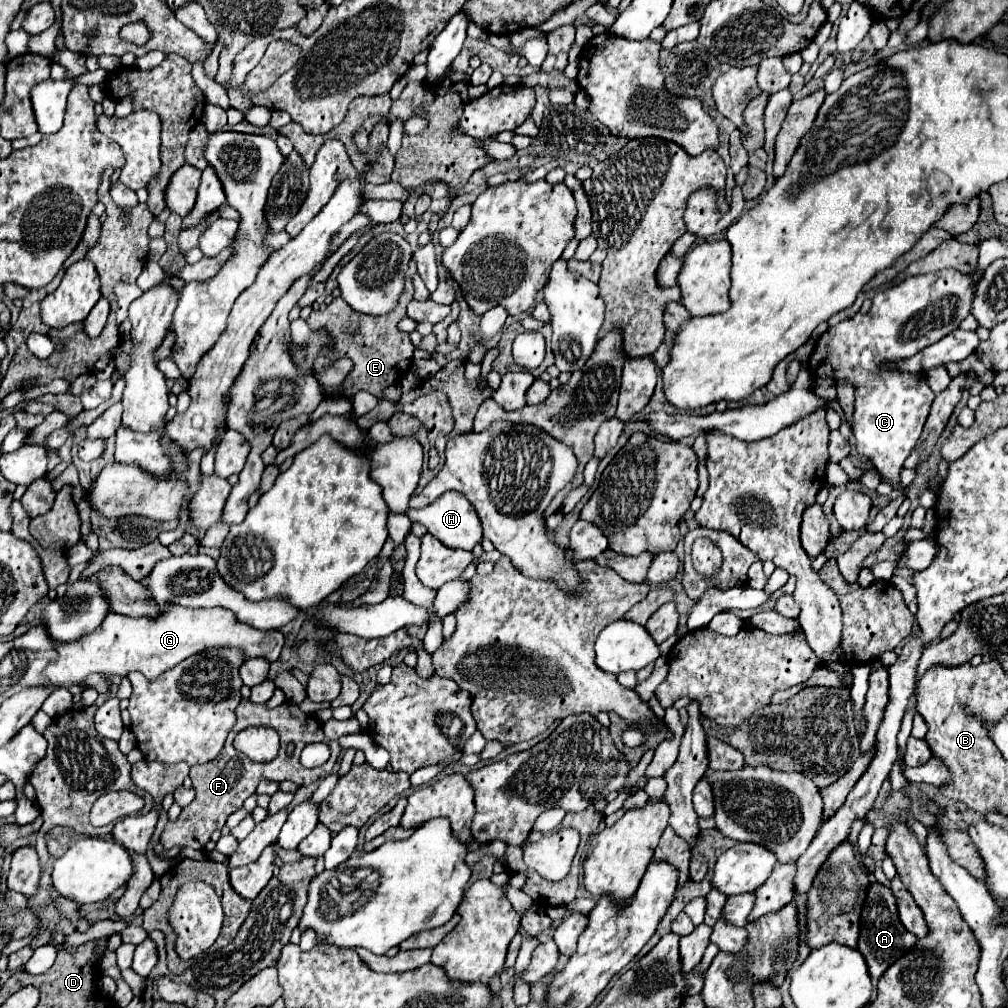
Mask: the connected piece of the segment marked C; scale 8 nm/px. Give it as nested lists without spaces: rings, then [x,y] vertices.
[[[948,269],[906,277],[894,287],[880,291],[866,315],[856,313],[852,319],[830,327],[818,339],[814,355],[810,357],[810,361],[814,361],[812,373],[816,379],[832,379],[854,387],[856,411],[852,433],[856,437],[856,449],[876,465],[882,477],[892,479],[897,491],[906,490],[898,483],[900,469],[922,433],[934,393],[924,373],[888,371],[886,375],[886,365],[910,359],[958,329],[972,309],[972,299],[972,275]]]

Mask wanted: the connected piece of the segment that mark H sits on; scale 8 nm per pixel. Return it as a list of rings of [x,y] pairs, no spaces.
[[[444,493],[432,505],[428,505],[424,509],[410,509],[406,515],[410,517],[410,521],[418,521],[418,523],[426,525],[426,529],[446,547],[472,551],[474,545],[478,545],[482,541],[482,525],[480,525],[478,515],[476,515],[474,507],[470,505],[470,501],[466,501],[458,493]]]

